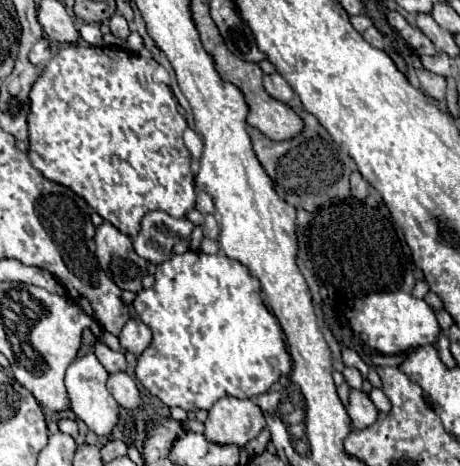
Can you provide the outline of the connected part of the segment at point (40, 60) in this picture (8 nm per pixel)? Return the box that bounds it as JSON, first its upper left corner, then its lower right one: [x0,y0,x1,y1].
[28,38,50,66]

